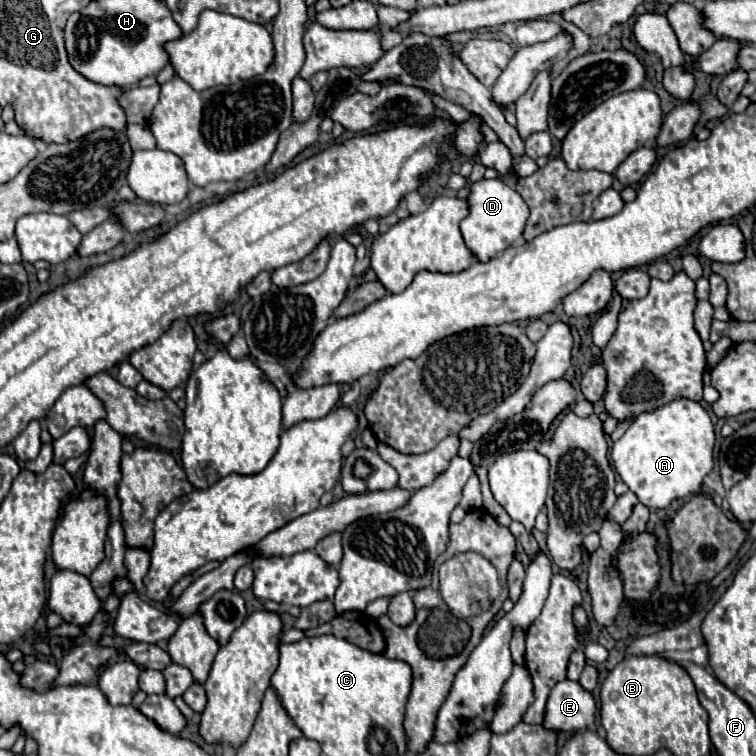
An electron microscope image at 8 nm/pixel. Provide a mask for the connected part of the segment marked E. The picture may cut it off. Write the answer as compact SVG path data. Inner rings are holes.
M565 679L557 683L549 695L543 725L555 731L579 731L595 723L595 699L579 681Z

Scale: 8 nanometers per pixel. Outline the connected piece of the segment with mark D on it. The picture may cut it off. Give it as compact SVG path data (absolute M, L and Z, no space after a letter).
M483 179L479 183L473 183L467 201L471 213L461 221L461 233L467 247L479 261L489 261L523 235L523 227L529 217L529 207L511 183L503 179Z

